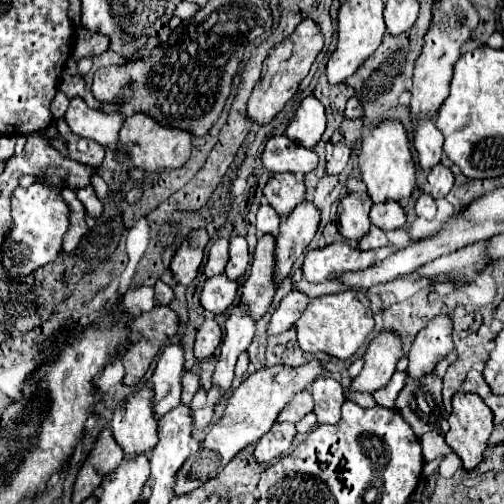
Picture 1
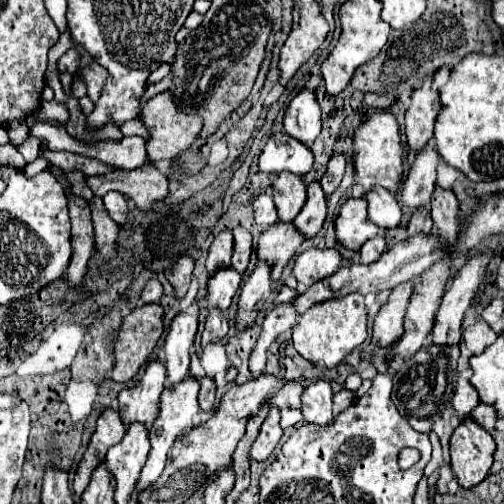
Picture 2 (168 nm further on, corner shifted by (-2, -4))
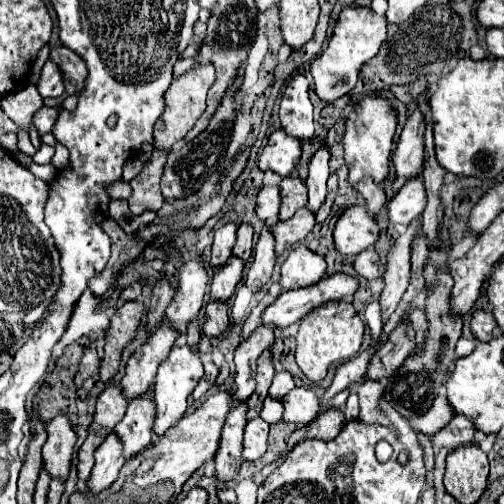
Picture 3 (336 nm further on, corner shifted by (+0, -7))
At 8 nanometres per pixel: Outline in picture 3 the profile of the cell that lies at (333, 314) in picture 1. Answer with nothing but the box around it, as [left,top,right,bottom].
[296,302,364,382]

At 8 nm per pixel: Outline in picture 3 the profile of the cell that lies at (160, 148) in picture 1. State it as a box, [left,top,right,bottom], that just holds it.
[154,64,214,150]

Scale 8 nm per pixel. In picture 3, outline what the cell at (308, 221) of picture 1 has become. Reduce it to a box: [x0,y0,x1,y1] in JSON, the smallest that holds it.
[306,140,330,212]

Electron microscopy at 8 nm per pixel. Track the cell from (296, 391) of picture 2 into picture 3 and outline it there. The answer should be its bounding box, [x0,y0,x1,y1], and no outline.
[270,372,294,400]

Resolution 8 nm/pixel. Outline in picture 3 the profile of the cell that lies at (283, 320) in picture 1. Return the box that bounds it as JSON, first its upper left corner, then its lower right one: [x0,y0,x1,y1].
[232,326,274,400]

